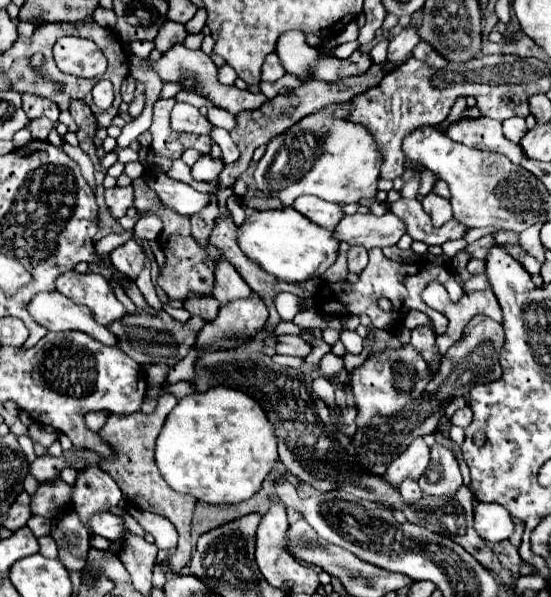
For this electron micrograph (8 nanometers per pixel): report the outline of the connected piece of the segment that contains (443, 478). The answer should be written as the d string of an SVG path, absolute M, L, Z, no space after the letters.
M441 443L431 447L431 461L427 471L419 479L419 487L425 495L451 497L461 487L461 471L453 451Z

